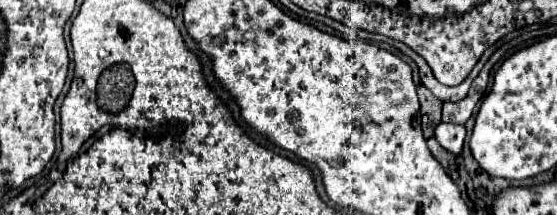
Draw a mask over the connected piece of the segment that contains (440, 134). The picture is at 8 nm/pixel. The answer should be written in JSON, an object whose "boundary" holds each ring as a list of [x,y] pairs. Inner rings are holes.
{"boundary":[[[439,124],[435,128],[435,140],[451,154],[461,154],[465,142],[465,126],[459,124]]]}

